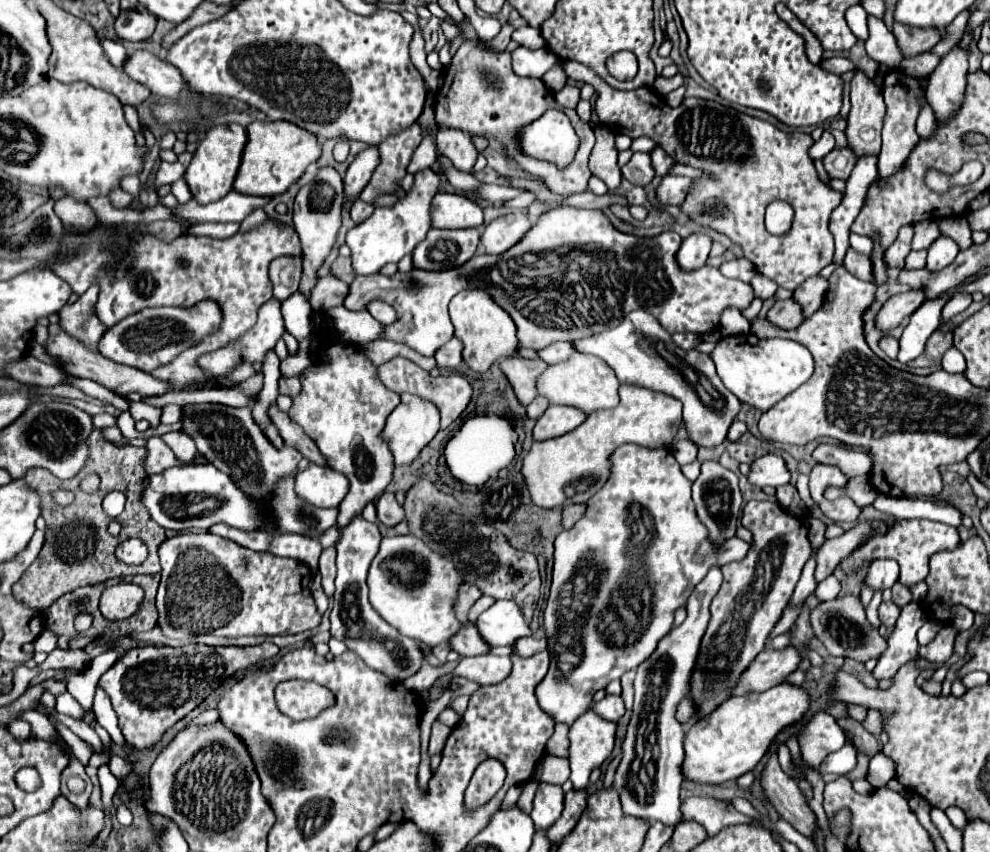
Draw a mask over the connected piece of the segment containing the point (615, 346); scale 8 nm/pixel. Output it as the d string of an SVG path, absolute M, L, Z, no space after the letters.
M634 311L626 315L618 327L576 341L576 349L580 353L598 355L600 359L604 359L614 369L620 383L640 385L668 393L672 397L680 397L680 401L684 403L684 421L688 435L698 447L716 447L726 441L728 427L740 411L738 397L734 397L722 385L714 369L714 361L708 353L698 351L698 361L694 357L692 367L688 361L688 353L674 345L670 335L658 325L658 321L654 321L654 317L650 317L650 313Z

